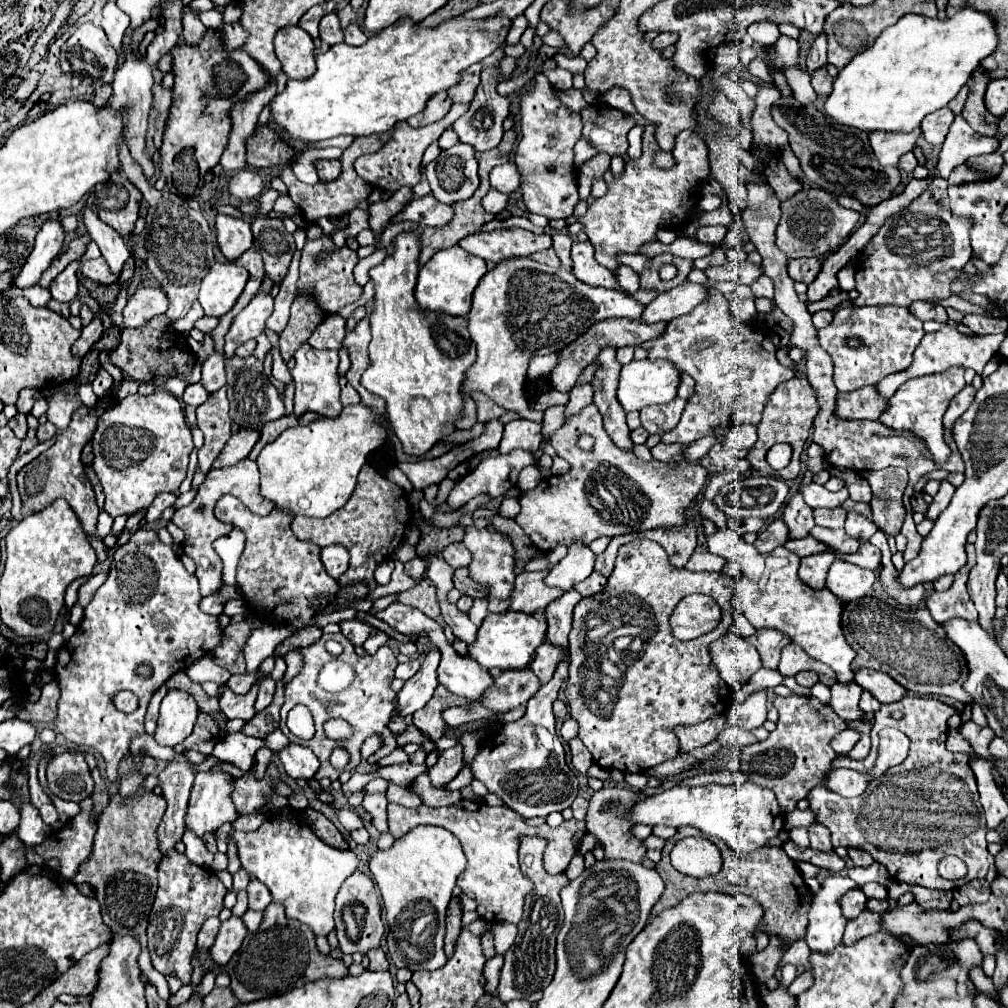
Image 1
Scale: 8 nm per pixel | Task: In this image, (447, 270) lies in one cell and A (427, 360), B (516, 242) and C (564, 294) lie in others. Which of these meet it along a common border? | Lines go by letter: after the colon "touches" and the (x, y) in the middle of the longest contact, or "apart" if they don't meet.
A: touches (431, 309)
B: touches (471, 253)
C: touches (473, 291)

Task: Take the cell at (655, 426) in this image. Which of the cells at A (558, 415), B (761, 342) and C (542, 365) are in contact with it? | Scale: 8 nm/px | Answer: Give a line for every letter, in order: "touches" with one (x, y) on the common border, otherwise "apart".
A: apart
B: touches (678, 420)
C: apart

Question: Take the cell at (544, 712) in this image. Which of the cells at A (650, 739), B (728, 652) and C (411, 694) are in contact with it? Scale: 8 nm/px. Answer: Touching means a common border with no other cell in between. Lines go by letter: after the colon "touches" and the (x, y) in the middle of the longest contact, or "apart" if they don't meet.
A: touches (567, 669)
B: apart
C: apart

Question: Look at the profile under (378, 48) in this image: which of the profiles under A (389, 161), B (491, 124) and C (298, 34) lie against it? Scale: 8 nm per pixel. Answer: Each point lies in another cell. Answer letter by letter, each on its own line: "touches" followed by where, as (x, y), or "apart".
A: touches (396, 122)
B: touches (488, 56)
C: touches (311, 75)

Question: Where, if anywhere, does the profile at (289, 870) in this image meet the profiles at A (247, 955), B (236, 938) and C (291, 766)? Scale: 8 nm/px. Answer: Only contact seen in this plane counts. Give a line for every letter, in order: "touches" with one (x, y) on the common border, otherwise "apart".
A: touches (294, 918)
B: apart
C: apart

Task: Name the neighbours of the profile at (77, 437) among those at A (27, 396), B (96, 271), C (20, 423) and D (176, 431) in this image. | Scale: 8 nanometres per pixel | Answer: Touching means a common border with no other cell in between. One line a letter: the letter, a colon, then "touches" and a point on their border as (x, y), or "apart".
A: apart
B: apart
C: apart
D: touches (96, 425)

